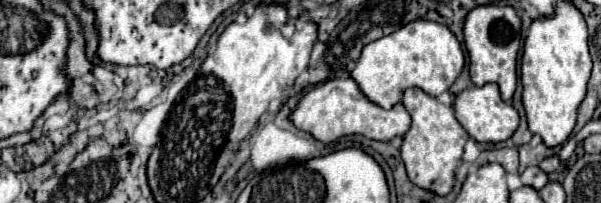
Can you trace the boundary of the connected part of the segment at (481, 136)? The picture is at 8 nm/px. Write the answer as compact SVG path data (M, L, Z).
M485 84L483 88L477 88L477 86L471 86L467 90L463 90L457 98L455 98L455 114L457 114L457 120L461 122L461 126L467 130L467 134L477 140L477 142L491 142L491 144L497 144L497 142L503 142L507 138L513 136L513 132L517 130L519 126L519 112L511 106L511 104L505 104L501 100L501 94L499 94L499 88L495 84Z

